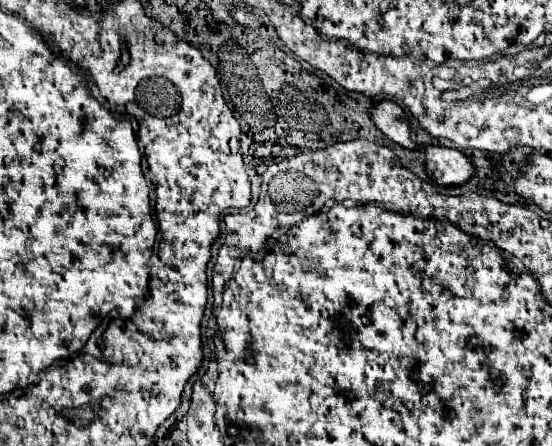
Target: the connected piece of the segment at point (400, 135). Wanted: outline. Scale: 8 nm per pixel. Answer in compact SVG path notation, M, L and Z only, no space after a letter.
M390 99L378 101L374 107L370 107L370 119L396 145L400 145L404 149L416 149L416 143L410 137L408 119L402 113L398 103L394 103Z

